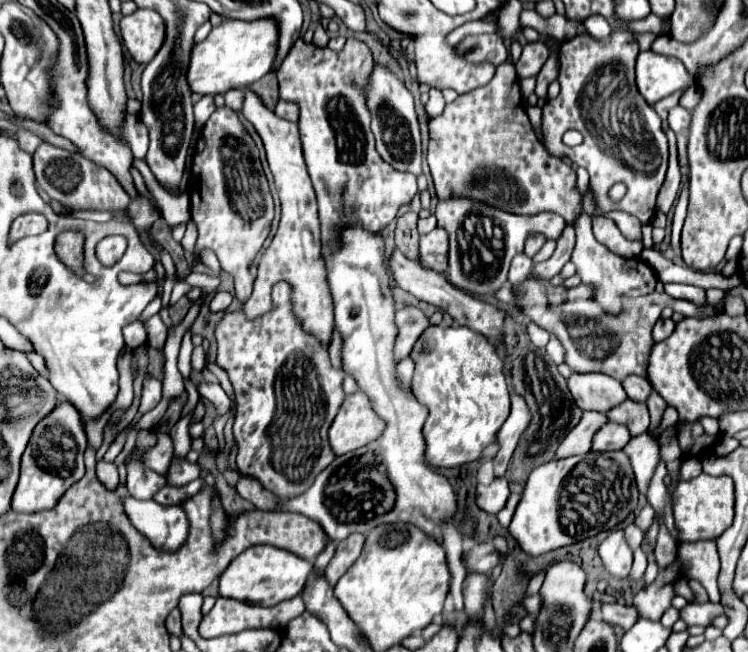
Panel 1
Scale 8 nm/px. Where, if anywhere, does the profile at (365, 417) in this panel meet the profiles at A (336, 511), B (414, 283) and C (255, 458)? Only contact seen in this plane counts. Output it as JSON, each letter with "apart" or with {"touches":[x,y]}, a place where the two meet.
{"A":{"touches":[378,415]},"B":"apart","C":{"touches":[330,426]}}

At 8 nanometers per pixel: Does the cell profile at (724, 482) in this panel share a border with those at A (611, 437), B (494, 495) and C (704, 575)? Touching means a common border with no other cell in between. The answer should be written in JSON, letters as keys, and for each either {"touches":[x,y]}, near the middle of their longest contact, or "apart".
{"A":"apart","B":"apart","C":{"touches":[697,541]}}

